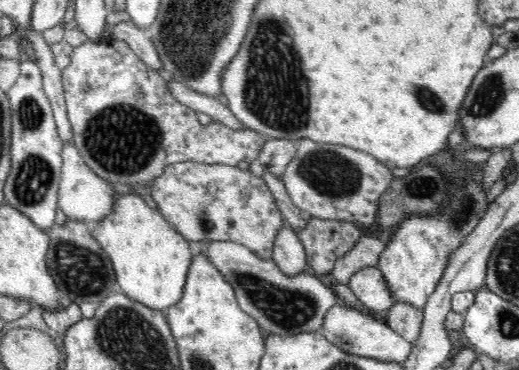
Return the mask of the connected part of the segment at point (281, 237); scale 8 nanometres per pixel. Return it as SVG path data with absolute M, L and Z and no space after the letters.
M287 223L282 224L276 232L273 248L273 260L282 273L294 277L298 273L309 271L305 248L294 229Z

